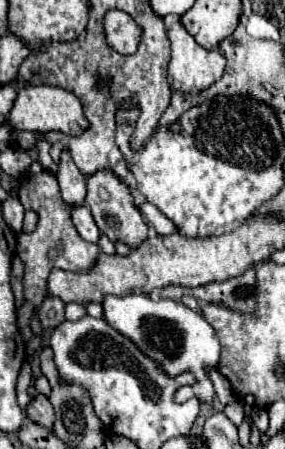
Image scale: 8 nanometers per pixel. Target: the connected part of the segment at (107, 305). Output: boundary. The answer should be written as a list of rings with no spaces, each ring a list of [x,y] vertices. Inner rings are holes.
[[[108,295],[102,303],[104,307],[104,319],[118,329],[122,335],[130,337],[138,347],[152,359],[164,365],[168,375],[178,375],[182,371],[192,371],[198,377],[196,387],[182,387],[176,393],[176,401],[186,401],[192,395],[198,395],[200,401],[212,401],[215,395],[212,381],[206,377],[204,365],[218,365],[220,359],[220,343],[206,319],[202,319],[198,313],[188,309],[182,303],[170,301],[170,299],[160,299],[152,301],[148,295],[126,295],[126,297],[116,297]]]

